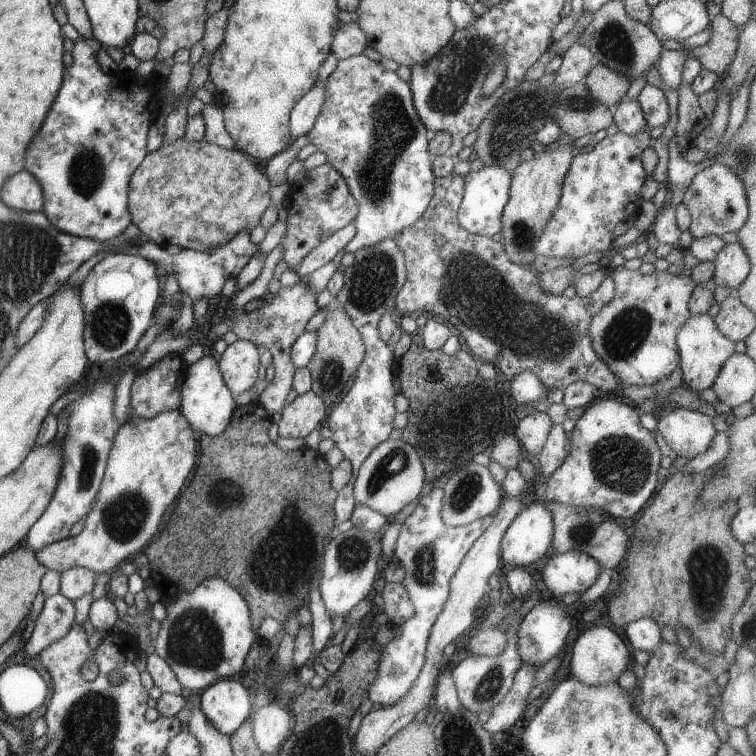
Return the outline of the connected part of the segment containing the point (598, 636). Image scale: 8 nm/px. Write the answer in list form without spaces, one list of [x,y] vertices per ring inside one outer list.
[[[590,624],[585,632],[581,632],[573,644],[569,665],[570,679],[578,679],[587,685],[601,685],[617,681],[619,675],[626,669],[630,655],[623,640],[605,626]]]

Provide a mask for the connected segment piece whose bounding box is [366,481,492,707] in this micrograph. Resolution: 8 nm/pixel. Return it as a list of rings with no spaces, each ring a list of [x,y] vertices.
[[[440,481],[433,482],[433,489],[419,500],[415,510],[403,520],[399,535],[395,538],[391,560],[405,571],[401,584],[412,605],[412,616],[399,625],[399,634],[393,636],[391,642],[380,646],[375,677],[367,688],[369,701],[384,707],[393,705],[401,698],[419,675],[424,662],[426,641],[450,594],[450,579],[458,570],[467,550],[491,522],[492,514],[489,514],[459,527],[445,527],[439,517],[441,498]]]

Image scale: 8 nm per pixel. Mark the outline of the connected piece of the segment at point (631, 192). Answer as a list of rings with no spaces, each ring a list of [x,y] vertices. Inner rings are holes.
[[[646,124],[640,132],[631,135],[618,130],[572,159],[557,207],[532,244],[534,256],[574,260],[587,253],[599,252],[607,256],[611,252],[615,224],[634,216],[642,202],[639,193],[647,174],[641,164],[641,154],[646,148],[654,147],[658,153],[657,169],[651,177],[658,183],[666,183],[668,178],[668,141],[649,136],[650,129]]]

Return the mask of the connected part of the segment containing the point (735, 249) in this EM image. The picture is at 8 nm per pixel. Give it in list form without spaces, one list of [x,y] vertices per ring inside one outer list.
[[[739,240],[724,244],[713,261],[715,285],[731,288],[732,293],[739,287],[750,270],[748,257]]]

